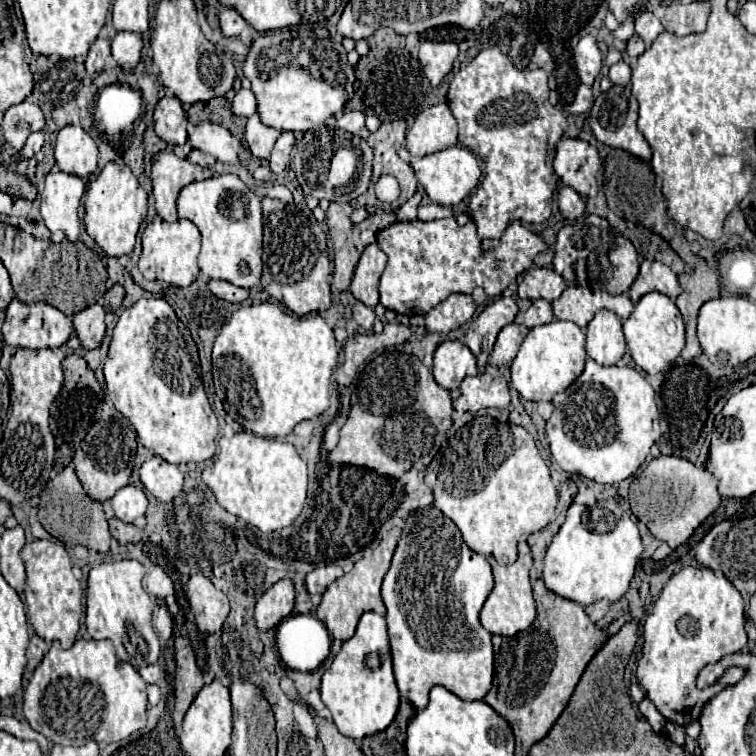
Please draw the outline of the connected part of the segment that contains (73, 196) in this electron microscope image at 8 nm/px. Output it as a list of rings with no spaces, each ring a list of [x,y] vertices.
[[[53,169],[45,177],[41,195],[41,215],[49,229],[61,229],[69,241],[79,237],[77,207],[85,191],[85,179]]]

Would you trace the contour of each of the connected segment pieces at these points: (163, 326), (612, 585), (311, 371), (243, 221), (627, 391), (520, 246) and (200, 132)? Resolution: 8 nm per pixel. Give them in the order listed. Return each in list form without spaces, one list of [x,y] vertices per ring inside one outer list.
[[[149,297],[139,299],[133,307],[125,309],[111,333],[111,343],[107,359],[103,363],[107,395],[113,405],[131,421],[141,443],[151,449],[155,455],[167,459],[169,463],[189,463],[189,461],[207,461],[215,455],[215,439],[219,433],[217,417],[207,401],[203,381],[199,375],[199,355],[195,341],[187,327],[179,321],[173,307],[165,299]]]
[[[573,503],[567,511],[565,523],[547,549],[543,579],[551,591],[565,599],[577,601],[583,607],[603,597],[617,601],[629,589],[629,581],[635,573],[635,565],[642,551],[639,529],[627,513],[621,511],[619,515],[607,507],[587,507]]]
[[[277,303],[241,307],[223,325],[213,345],[213,381],[225,411],[245,429],[283,441],[297,423],[329,407],[337,341],[321,315],[299,317]]]
[[[217,175],[183,187],[177,199],[181,219],[189,219],[201,233],[199,269],[209,279],[223,279],[237,287],[253,289],[261,279],[263,215],[261,199],[255,197],[237,175]]]
[[[587,359],[581,377],[575,383],[571,383],[563,393],[557,393],[553,397],[553,405],[555,409],[547,421],[545,431],[555,463],[567,473],[577,473],[603,485],[621,483],[623,479],[631,477],[645,463],[651,445],[661,435],[655,391],[649,385],[649,381],[633,367],[603,367],[593,359]]]
[[[453,215],[433,221],[397,221],[377,233],[377,245],[387,255],[387,267],[379,279],[381,305],[407,317],[425,315],[451,293],[471,295],[475,287],[483,287],[489,297],[499,297],[519,273],[531,269],[539,253],[547,251],[543,237],[513,221],[505,227],[499,247],[483,253],[475,221],[457,225]]]
[[[199,123],[193,133],[189,135],[189,141],[195,149],[213,155],[217,161],[237,165],[239,163],[239,139],[225,127],[217,123]]]

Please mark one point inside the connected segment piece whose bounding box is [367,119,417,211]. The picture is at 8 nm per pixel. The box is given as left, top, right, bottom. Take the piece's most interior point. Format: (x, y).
(385, 141)

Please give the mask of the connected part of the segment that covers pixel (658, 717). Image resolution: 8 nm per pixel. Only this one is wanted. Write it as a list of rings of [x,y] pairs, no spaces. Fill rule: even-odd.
[[[643,697],[641,699],[641,703],[639,703],[639,711],[645,715],[645,719],[651,723],[651,727],[653,727],[653,731],[655,733],[663,733],[663,729],[665,729],[665,717],[657,711],[657,707],[651,703],[651,699],[649,697]]]

